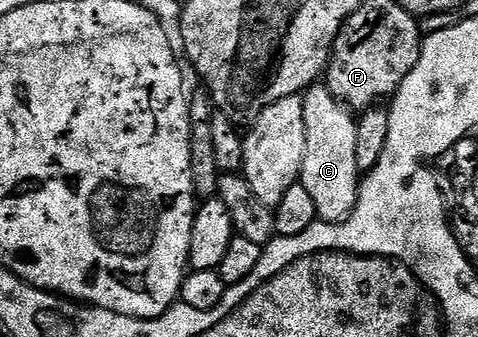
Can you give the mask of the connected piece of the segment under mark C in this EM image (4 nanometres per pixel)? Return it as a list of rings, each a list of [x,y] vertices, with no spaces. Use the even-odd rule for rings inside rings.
[[[314,86],[303,96],[303,126],[307,134],[307,150],[301,167],[301,183],[315,202],[317,219],[322,224],[339,224],[353,213],[357,204],[359,173],[355,162],[354,113],[339,103],[329,89]]]

